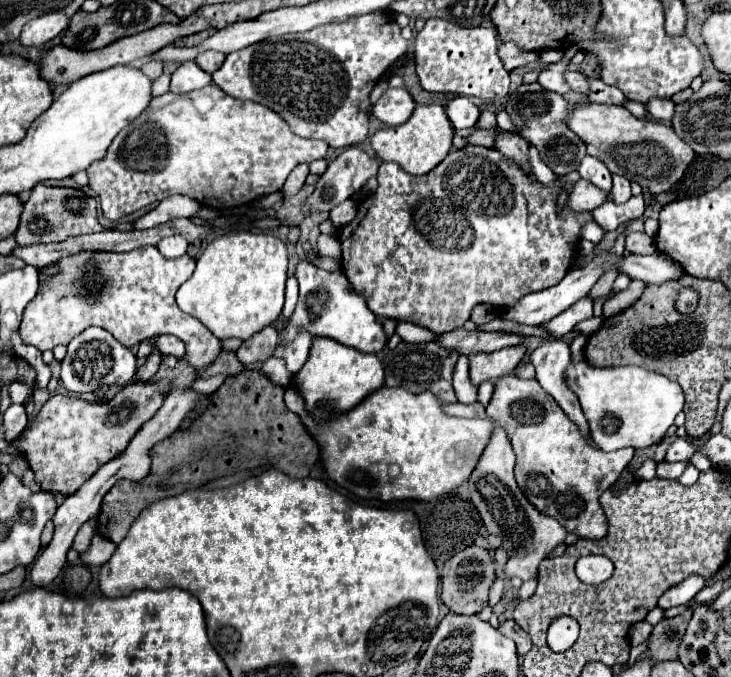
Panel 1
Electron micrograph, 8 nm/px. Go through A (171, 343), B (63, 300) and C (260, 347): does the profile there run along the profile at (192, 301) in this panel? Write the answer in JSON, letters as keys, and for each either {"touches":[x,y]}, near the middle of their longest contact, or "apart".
{"A":"apart","B":{"touches":[188,313]},"C":{"touches":[257,332]}}

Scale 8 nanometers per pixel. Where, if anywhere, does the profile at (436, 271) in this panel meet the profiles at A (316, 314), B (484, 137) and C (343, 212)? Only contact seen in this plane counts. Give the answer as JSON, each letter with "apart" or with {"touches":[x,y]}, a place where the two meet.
{"A":{"touches":[360,293]},"B":{"touches":[481,146]},"C":{"touches":[352,219]}}

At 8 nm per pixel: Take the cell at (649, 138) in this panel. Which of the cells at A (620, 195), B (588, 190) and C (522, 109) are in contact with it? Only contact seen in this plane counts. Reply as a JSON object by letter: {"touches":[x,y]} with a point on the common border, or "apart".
{"A":{"touches":[623,175]},"B":"apart","C":{"touches":[573,131]}}

